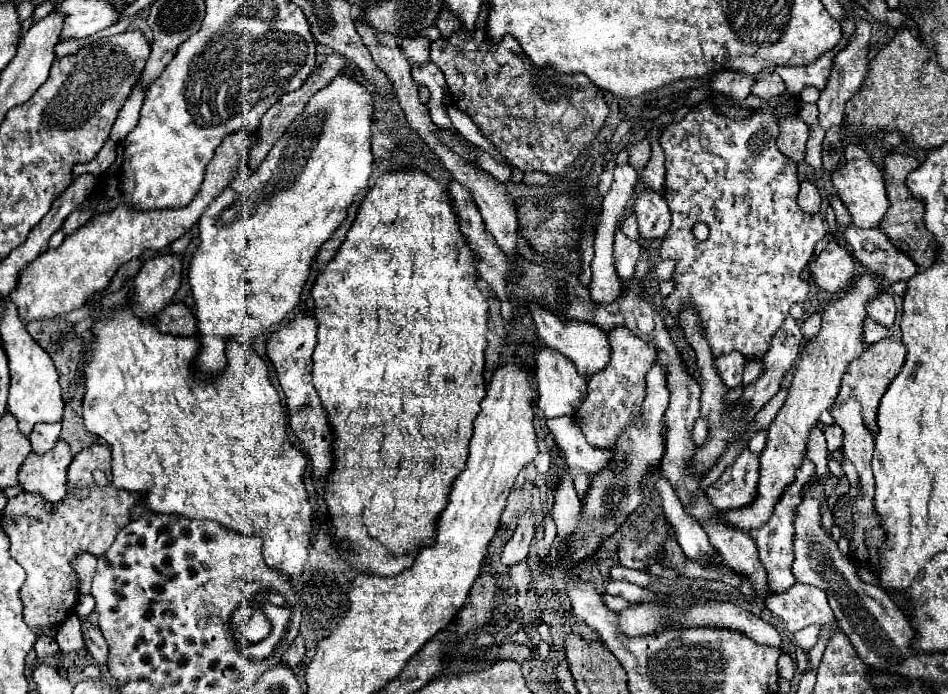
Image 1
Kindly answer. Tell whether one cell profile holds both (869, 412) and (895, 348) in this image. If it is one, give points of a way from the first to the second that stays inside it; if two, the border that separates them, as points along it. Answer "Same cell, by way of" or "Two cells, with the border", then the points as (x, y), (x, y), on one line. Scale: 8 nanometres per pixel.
Same cell, by way of (865, 387), (872, 381)

